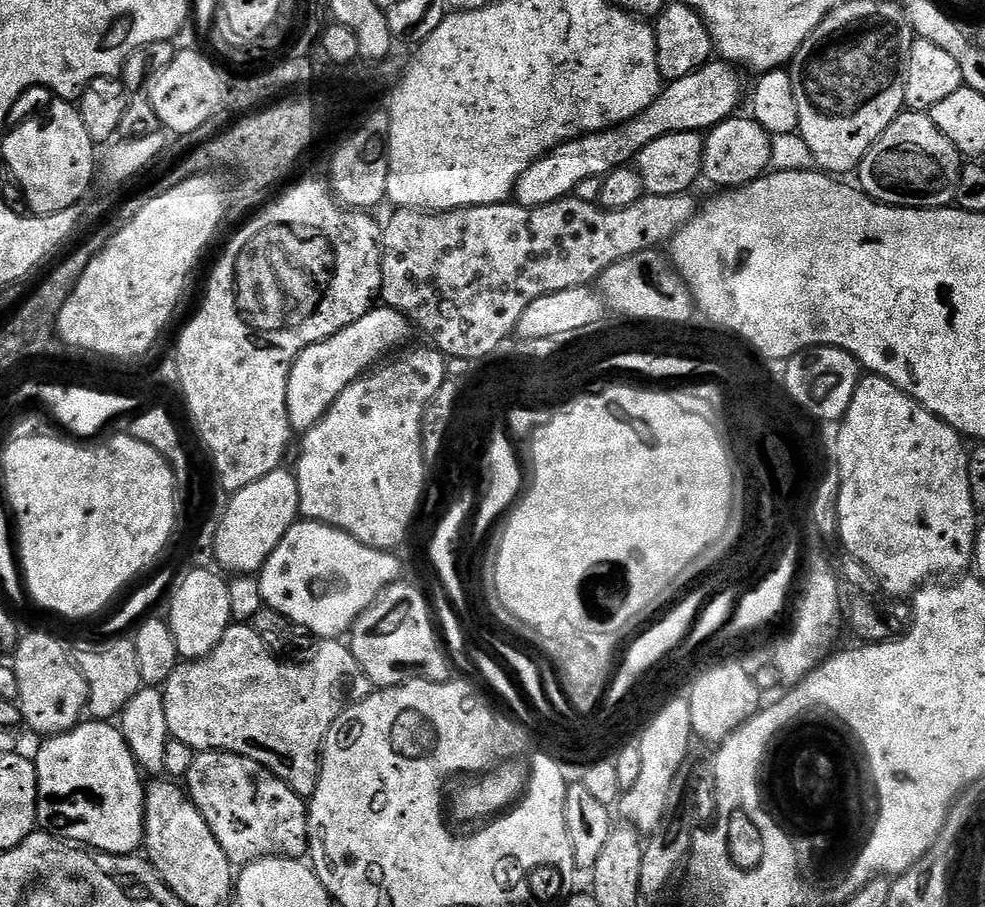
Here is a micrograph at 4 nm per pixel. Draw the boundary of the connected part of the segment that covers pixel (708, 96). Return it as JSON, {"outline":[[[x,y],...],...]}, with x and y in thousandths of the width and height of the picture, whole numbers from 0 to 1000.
{"outline":[[[730,65],[714,71],[707,79],[696,82],[696,86],[681,89],[671,100],[670,107],[651,128],[645,128],[624,141],[614,146],[600,146],[574,159],[558,164],[550,174],[542,178],[526,196],[522,213],[523,224],[531,229],[541,229],[571,221],[584,213],[587,201],[595,196],[612,196],[623,187],[641,182],[653,163],[660,161],[668,152],[681,146],[710,146],[722,143],[726,137],[742,132],[748,127],[751,109],[756,109],[757,93],[744,72]]]}

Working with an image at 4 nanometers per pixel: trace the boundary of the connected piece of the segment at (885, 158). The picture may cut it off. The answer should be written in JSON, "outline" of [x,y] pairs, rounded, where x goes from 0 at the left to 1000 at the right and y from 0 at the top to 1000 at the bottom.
{"outline":[[[919,121],[887,157],[871,186],[871,206],[885,221],[909,229],[961,229],[971,219],[975,166],[948,139],[941,123]]]}

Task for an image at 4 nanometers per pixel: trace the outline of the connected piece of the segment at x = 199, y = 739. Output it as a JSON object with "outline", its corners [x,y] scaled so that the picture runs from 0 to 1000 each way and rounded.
{"outline":[[[240,686],[231,691],[229,699],[225,699],[225,708],[221,708],[221,712],[217,712],[217,717],[213,717],[213,721],[209,721],[203,728],[187,728],[180,732],[171,751],[165,754],[164,762],[169,776],[169,800],[174,815],[181,818],[189,818],[189,822],[196,825],[201,831],[204,829],[232,829],[234,831],[242,831],[243,834],[254,836],[258,840],[265,842],[270,849],[277,851],[283,860],[293,864],[303,877],[315,880],[323,867],[325,836],[335,800],[339,800],[339,796],[349,784],[351,777],[364,776],[366,772],[377,767],[380,756],[376,752],[376,748],[368,739],[368,734],[363,734],[363,725],[359,725],[356,713],[344,705],[328,707],[320,722],[308,730],[289,730],[273,714],[272,709],[255,690],[248,686]]]}

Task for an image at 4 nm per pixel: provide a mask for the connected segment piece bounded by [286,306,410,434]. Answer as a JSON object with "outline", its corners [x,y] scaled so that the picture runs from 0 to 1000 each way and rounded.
{"outline":[[[382,337],[371,348],[363,351],[363,355],[351,359],[343,368],[309,384],[305,394],[296,399],[292,413],[290,448],[297,473],[308,479],[319,471],[335,452],[343,434],[351,430],[351,426],[365,418],[387,395],[410,381],[405,379],[413,377],[414,362],[416,363],[416,354],[407,344],[393,337]]]}

